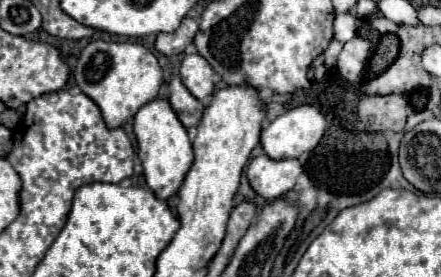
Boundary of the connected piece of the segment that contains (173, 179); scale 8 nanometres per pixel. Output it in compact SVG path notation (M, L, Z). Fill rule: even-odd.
M159 98L139 108L139 112L133 116L133 126L139 142L139 160L143 162L145 180L159 200L167 200L171 194L179 190L193 162L193 150L191 150L191 140L187 136L187 130L177 118L171 104Z

